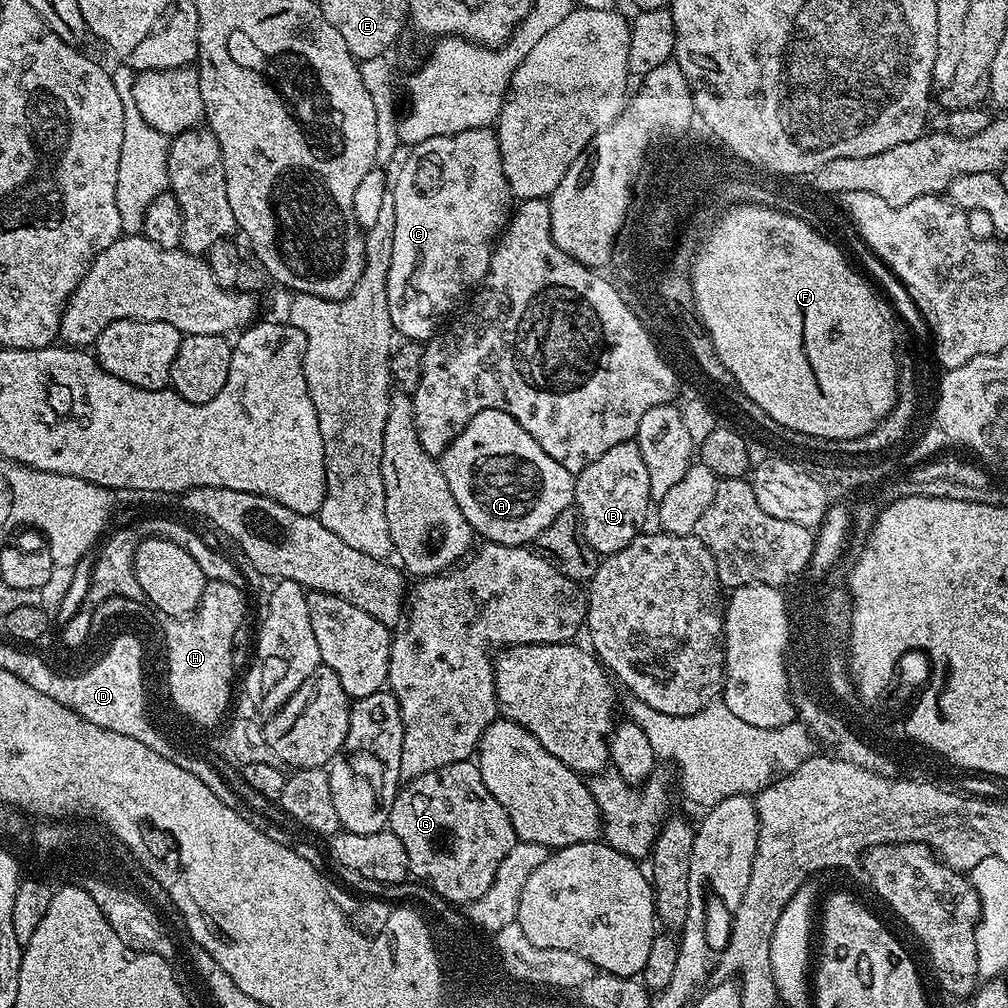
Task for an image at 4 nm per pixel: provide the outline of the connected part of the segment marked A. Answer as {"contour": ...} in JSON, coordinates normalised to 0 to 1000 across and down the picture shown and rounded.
{"contour":[[[478,407],[437,453],[446,490],[473,533],[490,540],[527,541],[571,495],[569,470],[550,458],[506,411]]]}

